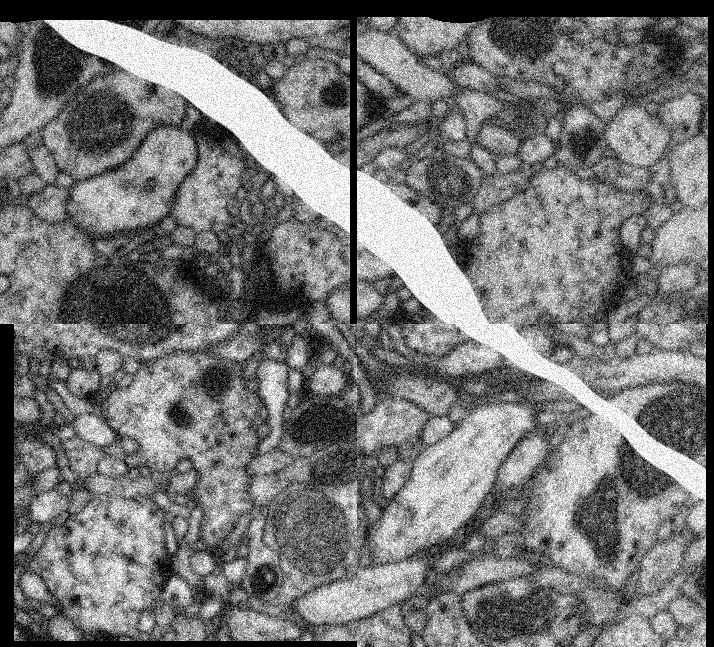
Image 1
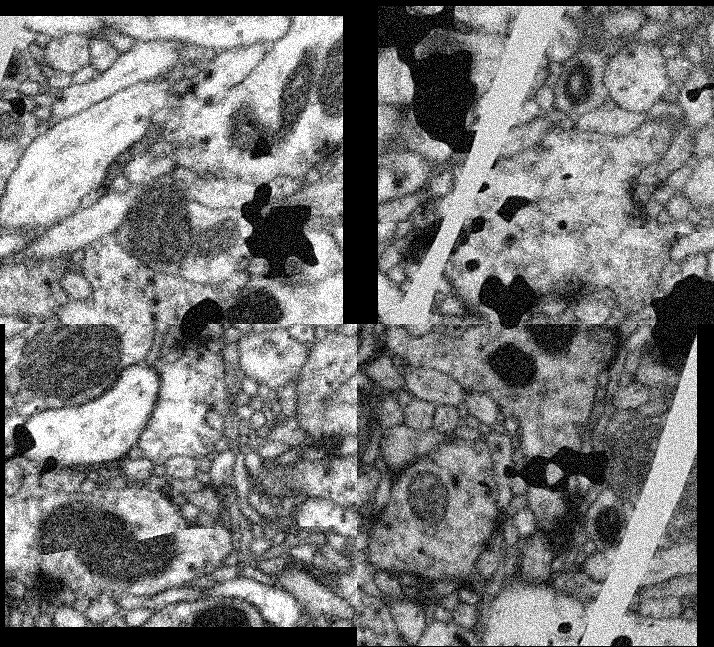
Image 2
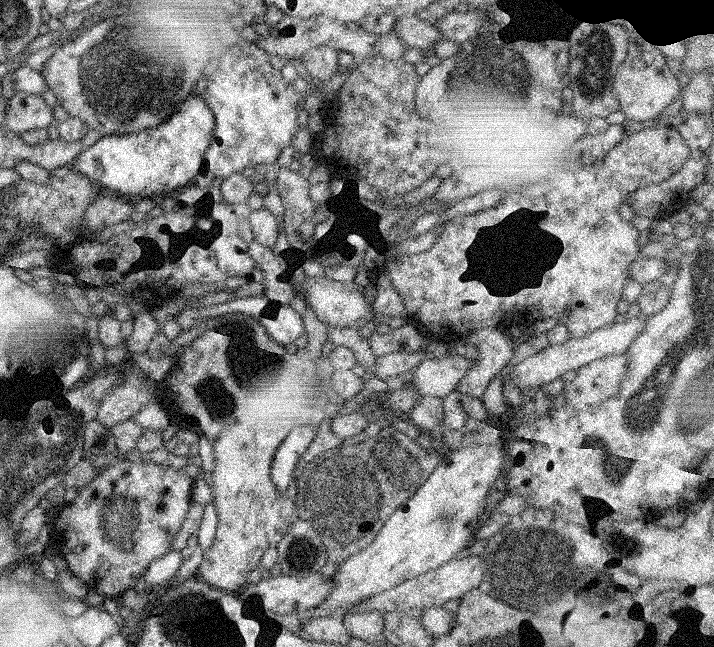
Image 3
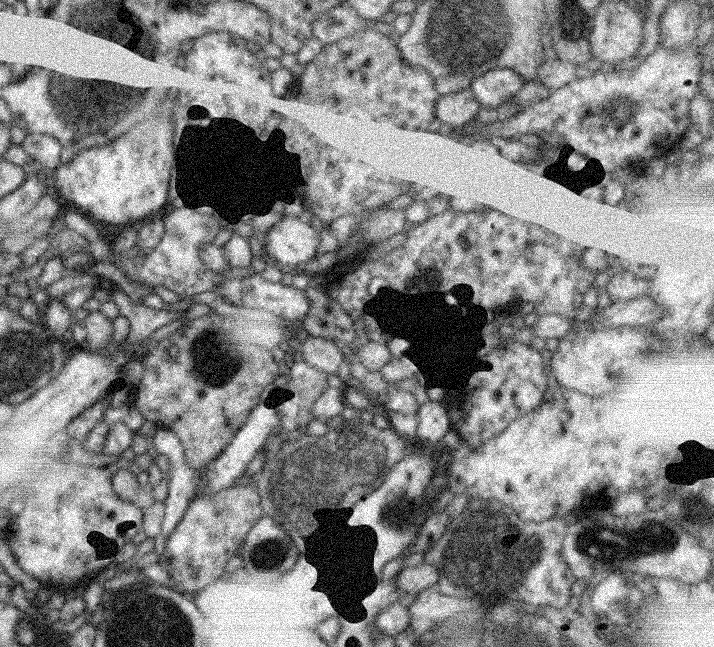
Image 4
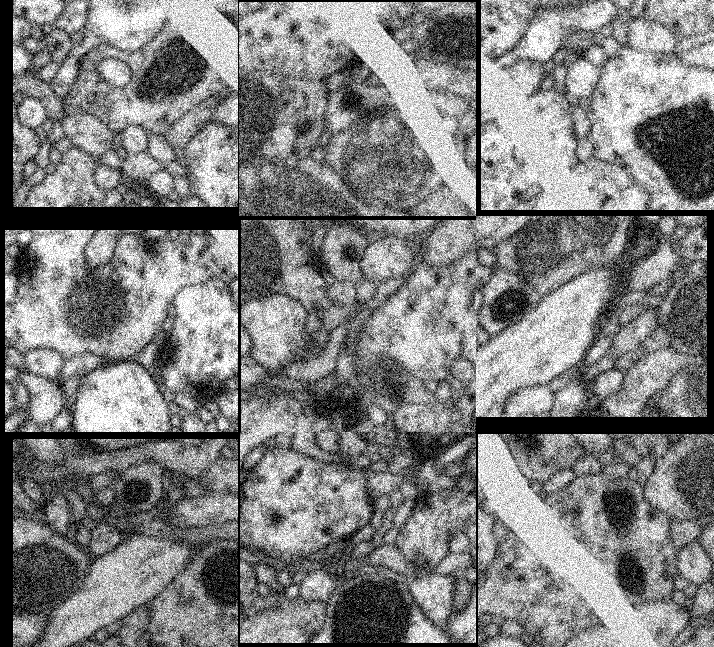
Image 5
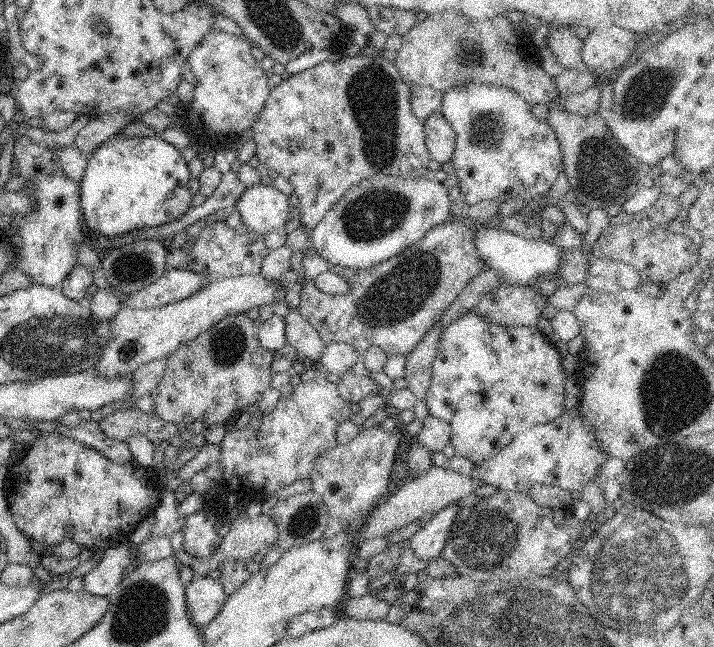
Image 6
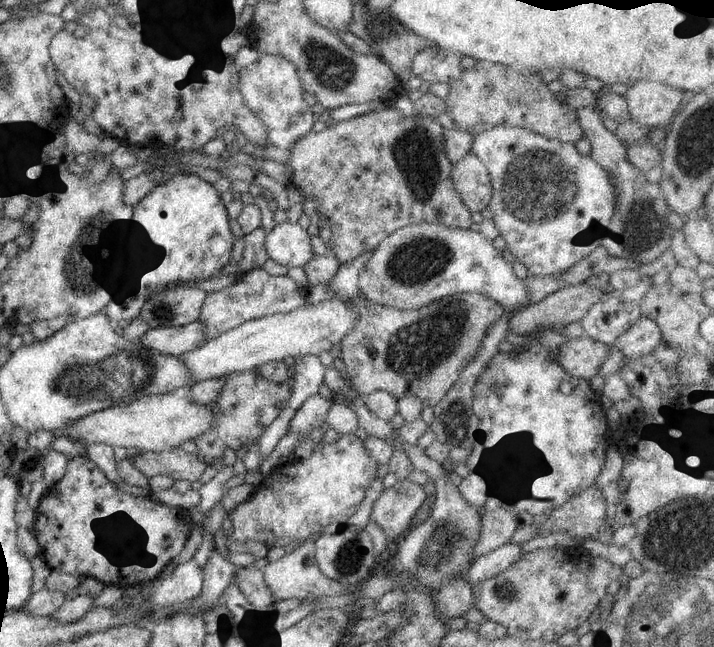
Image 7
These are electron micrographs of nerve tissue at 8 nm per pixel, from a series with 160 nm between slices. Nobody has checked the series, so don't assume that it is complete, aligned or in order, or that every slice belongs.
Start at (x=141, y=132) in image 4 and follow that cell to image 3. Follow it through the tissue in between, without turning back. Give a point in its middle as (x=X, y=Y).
(x=158, y=161)

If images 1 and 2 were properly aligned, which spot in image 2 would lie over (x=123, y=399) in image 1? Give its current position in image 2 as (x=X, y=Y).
(x=459, y=342)

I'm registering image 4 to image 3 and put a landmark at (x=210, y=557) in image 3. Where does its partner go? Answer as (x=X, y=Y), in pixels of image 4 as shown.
(x=172, y=564)

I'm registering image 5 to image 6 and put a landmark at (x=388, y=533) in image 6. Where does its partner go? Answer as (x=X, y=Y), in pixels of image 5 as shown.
(x=610, y=310)

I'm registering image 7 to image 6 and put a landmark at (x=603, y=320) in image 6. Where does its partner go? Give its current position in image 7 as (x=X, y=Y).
(x=641, y=374)

